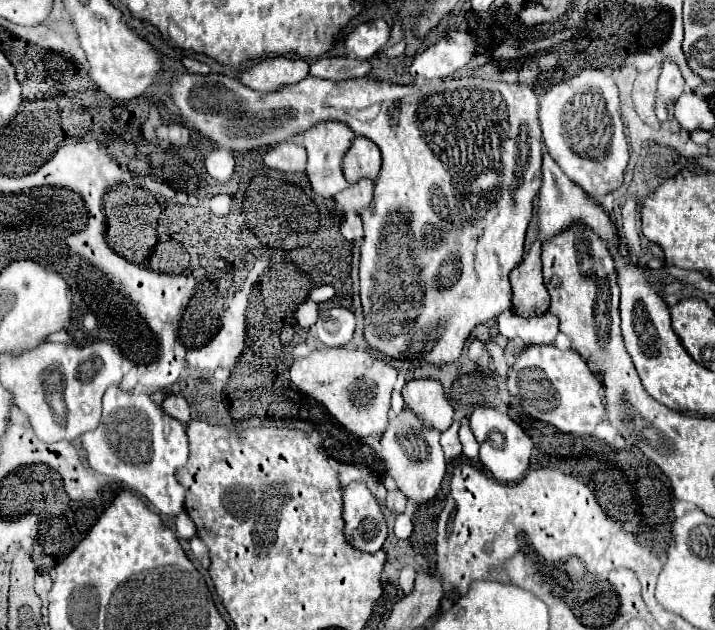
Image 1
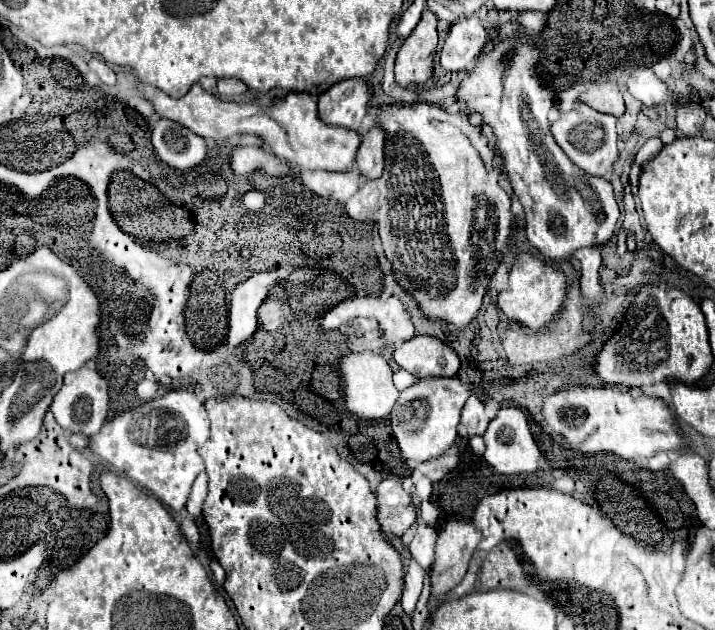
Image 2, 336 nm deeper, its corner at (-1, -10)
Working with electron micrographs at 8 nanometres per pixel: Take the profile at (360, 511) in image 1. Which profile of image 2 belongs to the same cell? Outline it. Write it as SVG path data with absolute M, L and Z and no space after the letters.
M385 479L379 483L377 491L377 517L381 525L381 533L385 541L393 541L401 537L409 525L415 523L415 507L411 503L411 495L407 495L399 481Z

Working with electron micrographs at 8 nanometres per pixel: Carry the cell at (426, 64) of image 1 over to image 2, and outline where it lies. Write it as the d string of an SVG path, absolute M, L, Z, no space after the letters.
M469 17L451 25L441 51L441 67L447 71L469 71L483 53L487 31L477 17Z

